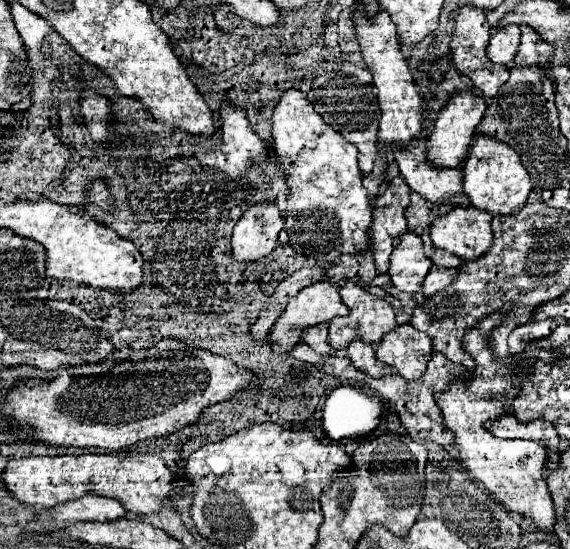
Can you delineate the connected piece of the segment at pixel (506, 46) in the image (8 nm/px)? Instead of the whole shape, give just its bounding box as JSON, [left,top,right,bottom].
[486,25,520,65]

